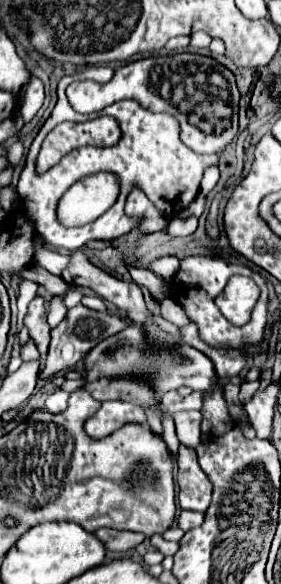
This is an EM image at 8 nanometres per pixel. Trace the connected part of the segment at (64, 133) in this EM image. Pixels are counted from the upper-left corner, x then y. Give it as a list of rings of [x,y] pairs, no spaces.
[[[98,117],[84,123],[60,123],[54,127],[42,143],[36,173],[44,173],[54,167],[66,153],[76,147],[94,145],[94,147],[110,147],[120,141],[120,127],[112,117]]]

